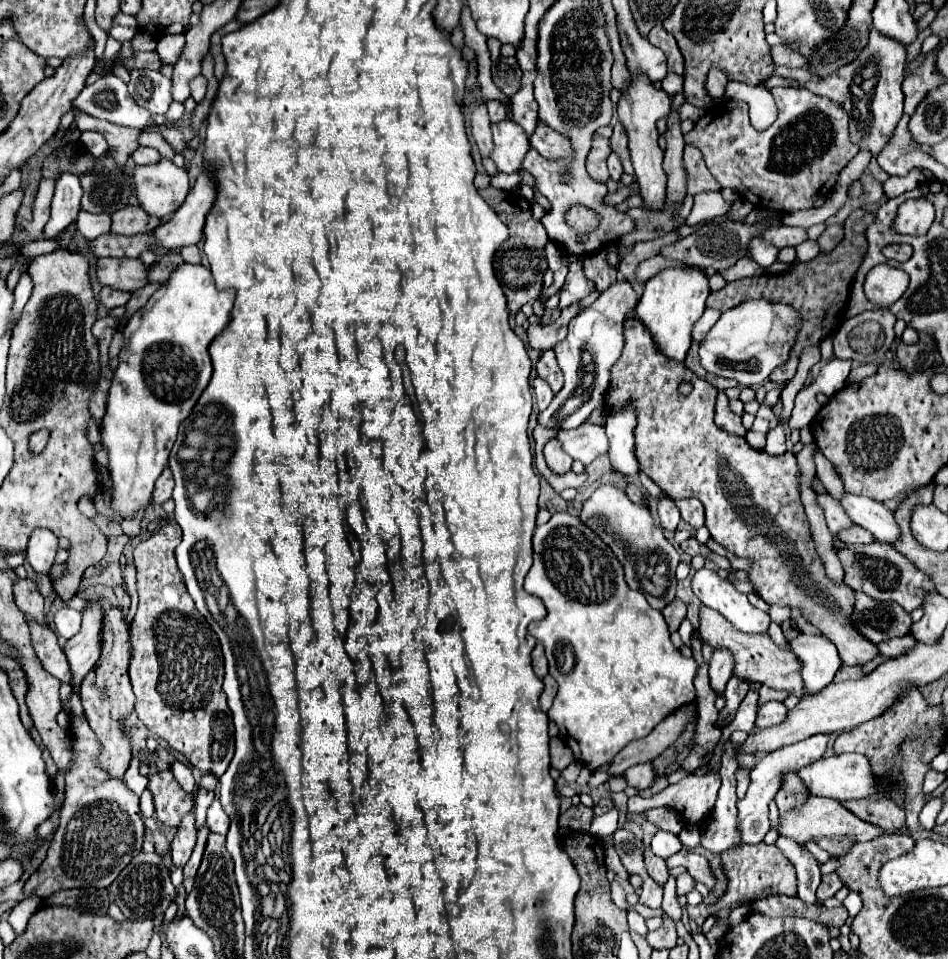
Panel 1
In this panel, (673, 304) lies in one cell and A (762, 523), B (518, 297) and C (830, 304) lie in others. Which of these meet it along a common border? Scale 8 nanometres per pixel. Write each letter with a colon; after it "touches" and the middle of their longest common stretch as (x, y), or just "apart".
A: touches (656, 343)
B: apart
C: touches (707, 299)

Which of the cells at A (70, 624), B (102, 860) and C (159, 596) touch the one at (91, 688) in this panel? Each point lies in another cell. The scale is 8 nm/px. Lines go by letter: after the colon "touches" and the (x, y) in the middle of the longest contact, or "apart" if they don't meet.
A: apart
B: touches (99, 752)
C: touches (127, 668)

